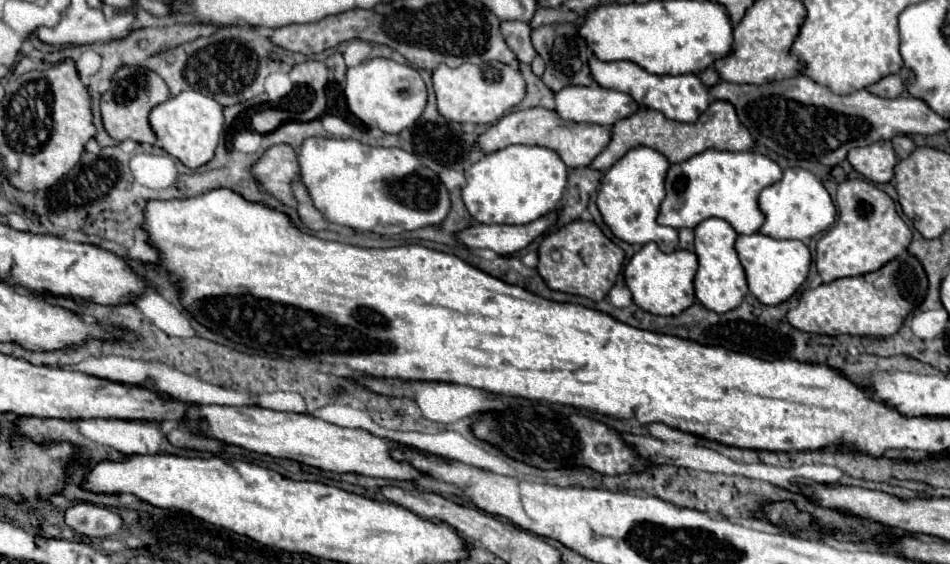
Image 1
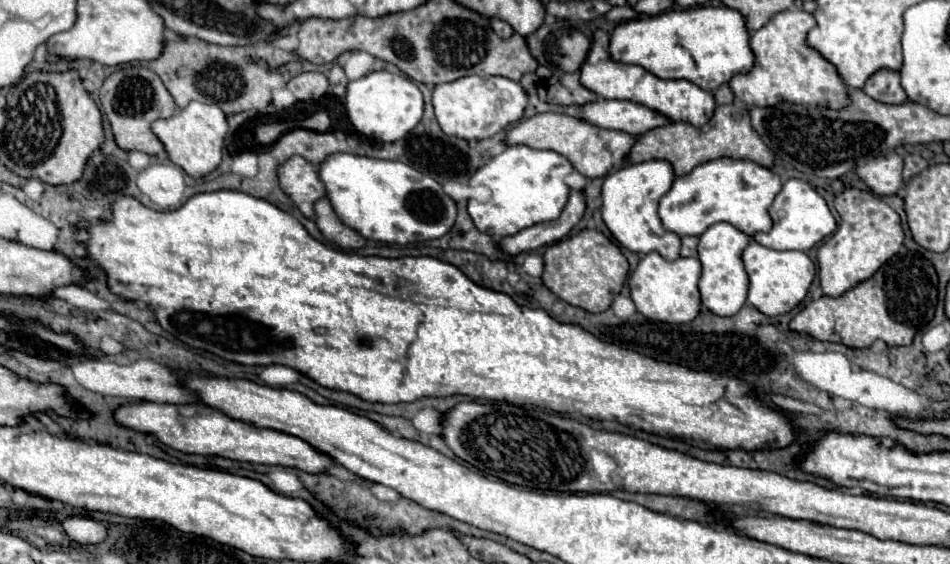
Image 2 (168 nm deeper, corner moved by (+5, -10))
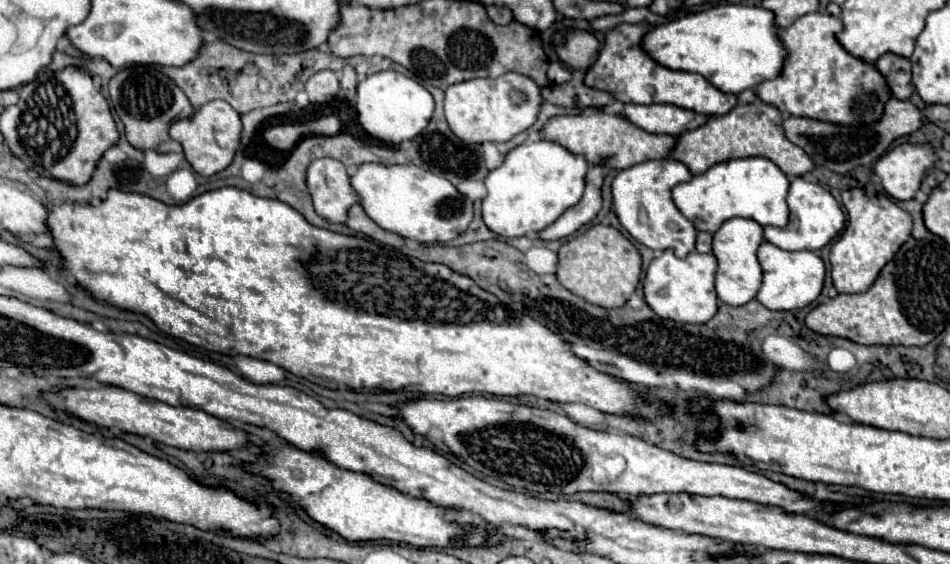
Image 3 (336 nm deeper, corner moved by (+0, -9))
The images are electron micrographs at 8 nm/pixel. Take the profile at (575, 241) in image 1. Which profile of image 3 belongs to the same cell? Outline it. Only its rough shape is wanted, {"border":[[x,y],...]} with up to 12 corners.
{"border":[[611,225],[559,249],[559,283],[623,307],[641,253]]}

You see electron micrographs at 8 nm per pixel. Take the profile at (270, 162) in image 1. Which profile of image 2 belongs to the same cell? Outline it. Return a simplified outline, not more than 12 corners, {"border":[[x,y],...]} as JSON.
{"border":[[292,156],[278,166],[282,192],[306,218],[324,196],[316,168]]}

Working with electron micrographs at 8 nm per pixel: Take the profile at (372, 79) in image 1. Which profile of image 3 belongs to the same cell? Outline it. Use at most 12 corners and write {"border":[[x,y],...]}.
{"border":[[397,71],[357,85],[363,129],[393,146],[421,134],[435,107]]}

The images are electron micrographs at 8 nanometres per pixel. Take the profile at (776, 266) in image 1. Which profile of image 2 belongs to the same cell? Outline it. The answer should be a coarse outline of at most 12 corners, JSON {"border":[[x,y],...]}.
{"border":[[754,240],[742,260],[748,302],[766,316],[790,312],[816,274],[798,250]]}

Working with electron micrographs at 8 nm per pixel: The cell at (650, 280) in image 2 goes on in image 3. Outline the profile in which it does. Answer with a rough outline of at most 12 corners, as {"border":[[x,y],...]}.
{"border":[[671,249],[643,281],[663,319],[707,323],[717,313],[717,259]]}

